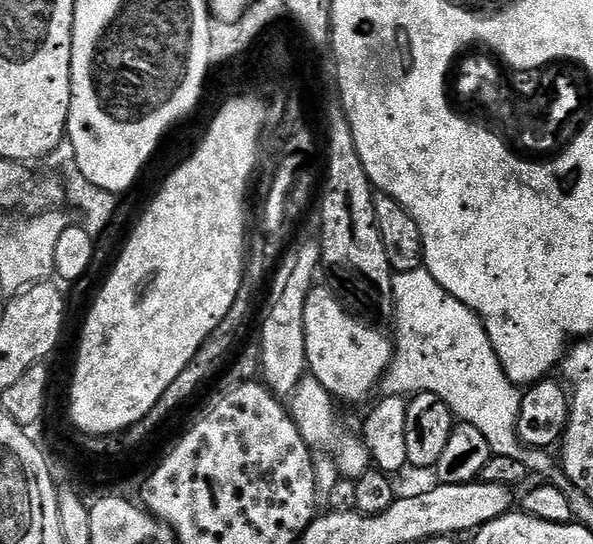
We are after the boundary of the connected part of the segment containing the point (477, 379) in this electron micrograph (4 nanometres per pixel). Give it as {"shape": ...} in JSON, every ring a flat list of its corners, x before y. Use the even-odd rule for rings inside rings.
{"shape":[[423,267,416,271,404,271,393,274,392,295,394,296,394,333,390,365,386,368,386,376,380,382,380,389,385,396,413,395,415,393,431,393,440,395,444,403,454,413,461,424,476,427,476,431,488,439,488,447,495,457,504,459,520,459,524,467,531,473,539,473,539,478,547,482,557,482,560,477,556,461,545,449,528,449,518,440,518,416,523,390,510,382,504,375,504,367,492,347,492,339,488,339,486,325,456,295,444,291,436,279,432,279,429,271]]}

